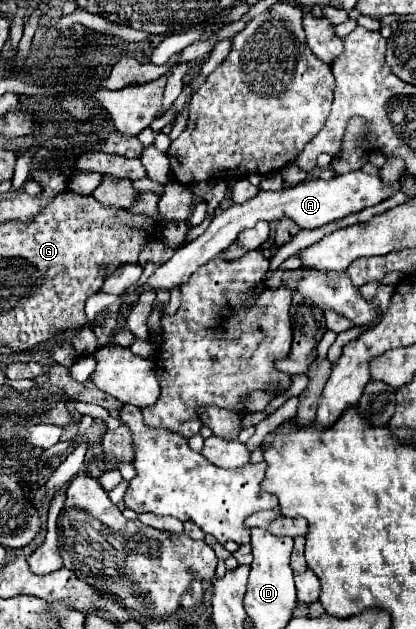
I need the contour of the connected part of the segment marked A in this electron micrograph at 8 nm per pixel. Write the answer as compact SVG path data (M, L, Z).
M362 171L338 175L328 181L314 179L314 181L294 185L294 187L284 187L282 191L260 191L256 197L252 197L250 201L246 201L242 205L232 205L228 209L216 211L208 229L194 241L176 249L172 259L168 259L162 265L156 265L154 273L146 279L146 283L136 287L136 295L142 295L146 291L172 291L172 289L180 287L184 281L188 281L188 277L196 269L200 269L210 259L214 259L220 251L224 251L228 245L232 245L232 241L238 237L240 229L254 227L256 221L278 221L282 217L290 217L300 229L318 229L334 219L340 219L350 213L358 213L366 207L372 207L372 205L384 201L386 197L390 197L392 193L394 191L388 189L380 181L380 177L372 177Z

